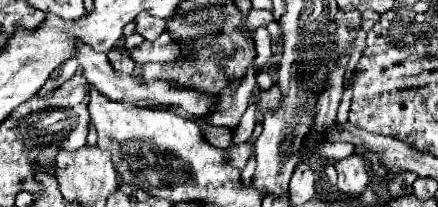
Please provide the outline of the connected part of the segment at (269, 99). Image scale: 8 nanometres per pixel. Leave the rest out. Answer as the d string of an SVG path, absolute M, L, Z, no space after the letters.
M274 85L270 91L260 91L258 101L260 101L260 105L262 105L262 111L266 111L266 109L276 109L278 103L280 103L280 91L278 91L278 87Z

